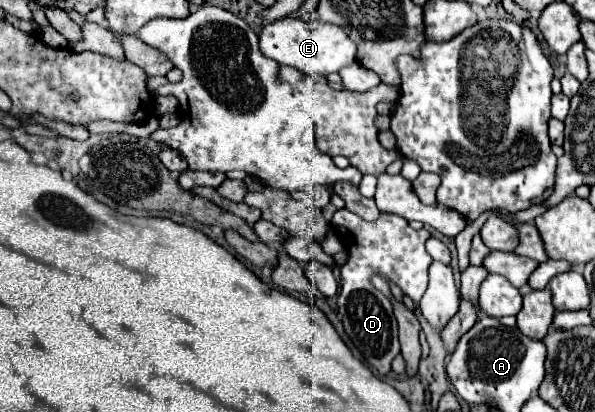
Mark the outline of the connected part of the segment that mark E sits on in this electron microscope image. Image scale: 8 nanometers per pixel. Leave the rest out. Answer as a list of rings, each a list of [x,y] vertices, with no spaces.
[[[284,17],[274,23],[264,25],[260,31],[260,51],[264,57],[274,59],[280,65],[296,67],[308,75],[330,75],[338,73],[342,67],[356,61],[356,43],[348,39],[348,35],[330,23],[320,21],[302,21],[294,17]]]

